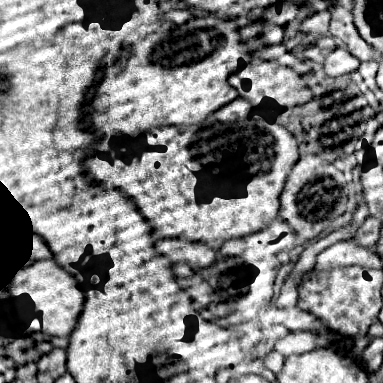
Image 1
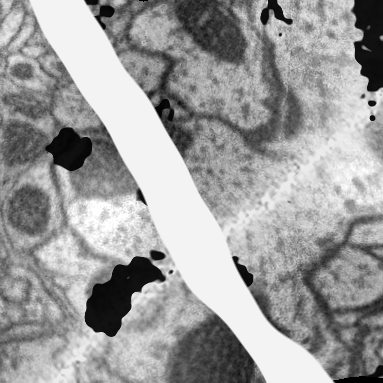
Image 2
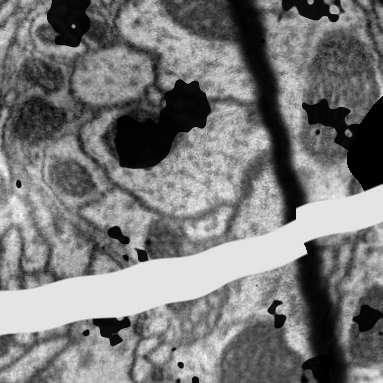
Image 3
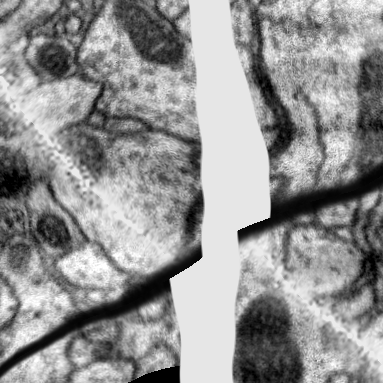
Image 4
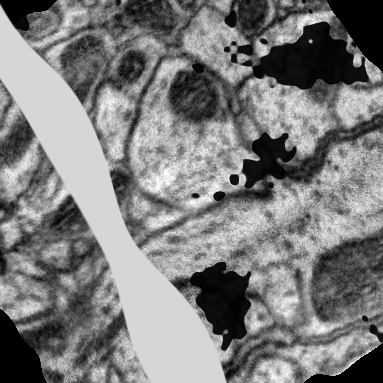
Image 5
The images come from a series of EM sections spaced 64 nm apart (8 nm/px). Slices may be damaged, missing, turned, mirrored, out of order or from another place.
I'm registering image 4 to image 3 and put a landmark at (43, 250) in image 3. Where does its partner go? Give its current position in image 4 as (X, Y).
(16, 298)

